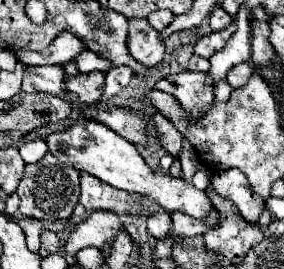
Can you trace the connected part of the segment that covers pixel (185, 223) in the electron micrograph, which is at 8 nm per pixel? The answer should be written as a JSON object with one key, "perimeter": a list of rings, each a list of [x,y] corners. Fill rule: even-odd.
{"perimeter":[[[216,209],[210,213],[210,223],[206,219],[192,219],[184,213],[172,213],[172,231],[180,237],[202,235],[208,229],[212,229],[216,223],[218,223],[218,211]]]}

